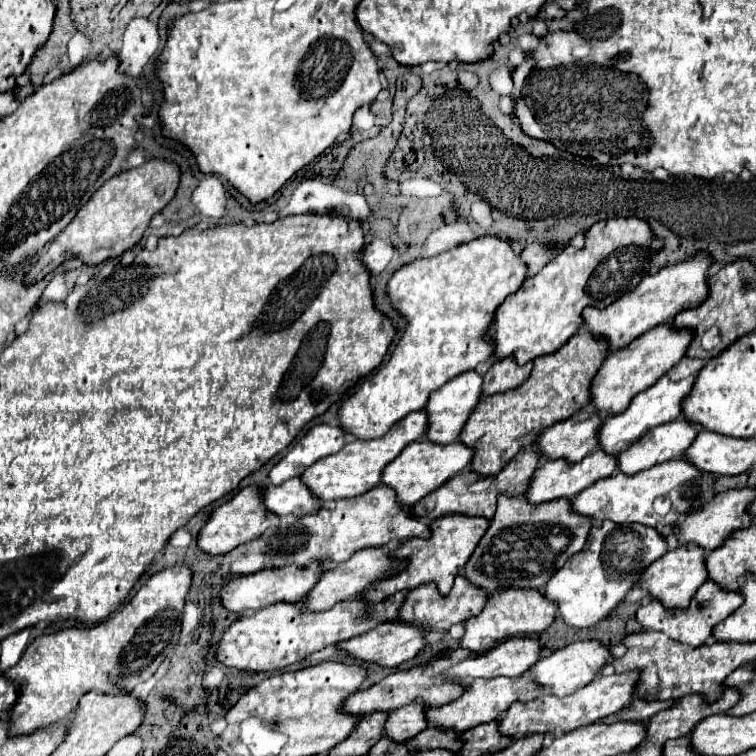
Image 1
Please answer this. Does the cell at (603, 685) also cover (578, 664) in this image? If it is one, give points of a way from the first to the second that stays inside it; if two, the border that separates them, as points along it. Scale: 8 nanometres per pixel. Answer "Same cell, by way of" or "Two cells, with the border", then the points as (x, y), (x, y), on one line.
Two cells, with the border (547, 693), (557, 697), (575, 694), (576, 690), (584, 689), (584, 686), (591, 684), (596, 676), (606, 671)

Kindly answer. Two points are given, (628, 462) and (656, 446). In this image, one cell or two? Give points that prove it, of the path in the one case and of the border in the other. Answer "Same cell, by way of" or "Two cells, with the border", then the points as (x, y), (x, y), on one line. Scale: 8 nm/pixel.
Same cell, by way of (644, 455)

